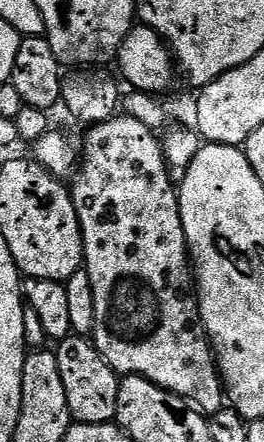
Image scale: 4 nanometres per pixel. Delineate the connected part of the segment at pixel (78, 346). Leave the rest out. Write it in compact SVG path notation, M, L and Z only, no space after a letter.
M82 335L63 337L53 350L56 367L60 369L60 383L64 383L64 399L68 399L68 411L79 425L108 425L116 418L119 374L114 372L94 348L93 340Z

